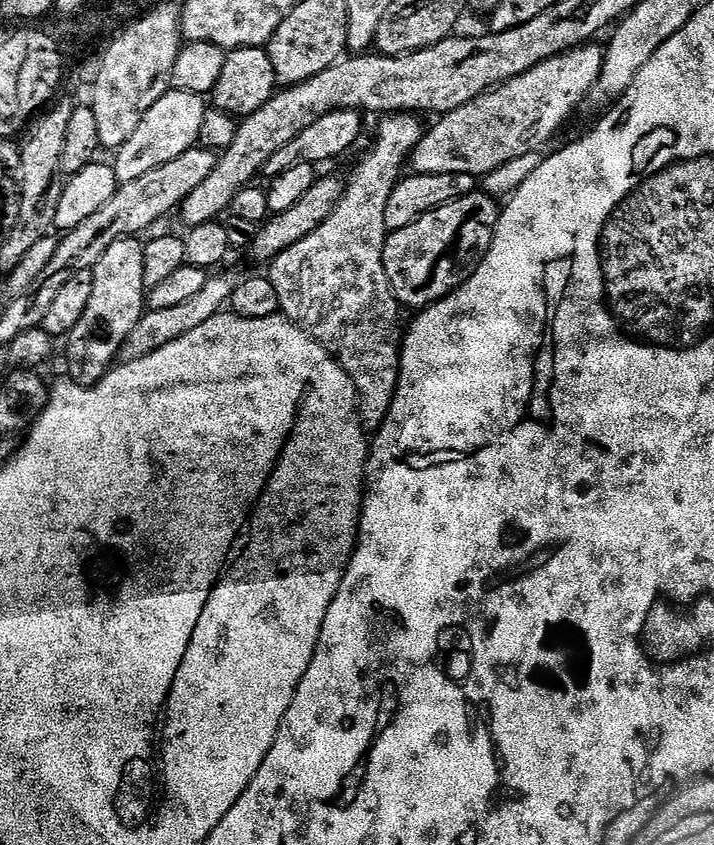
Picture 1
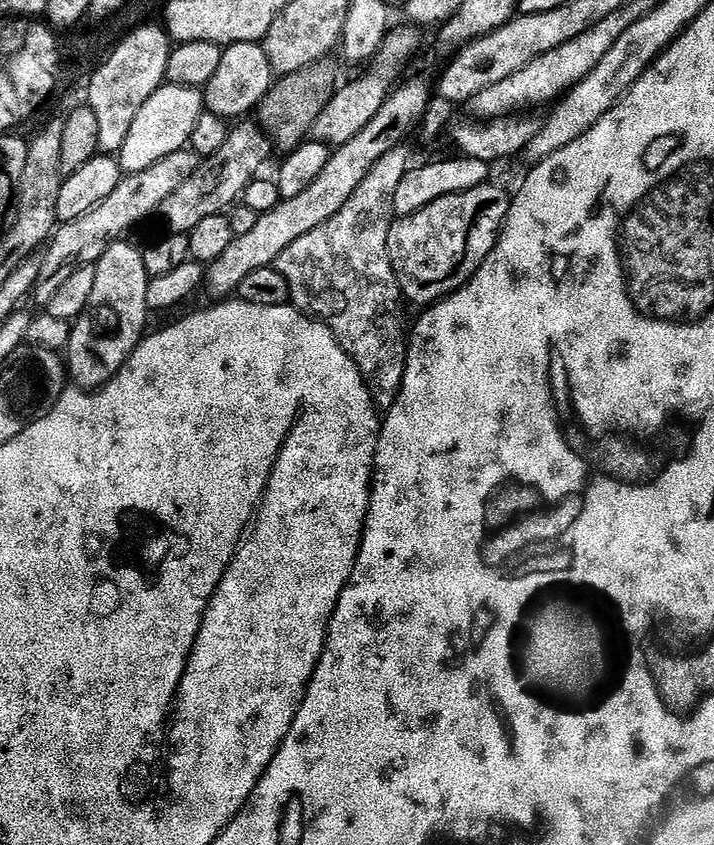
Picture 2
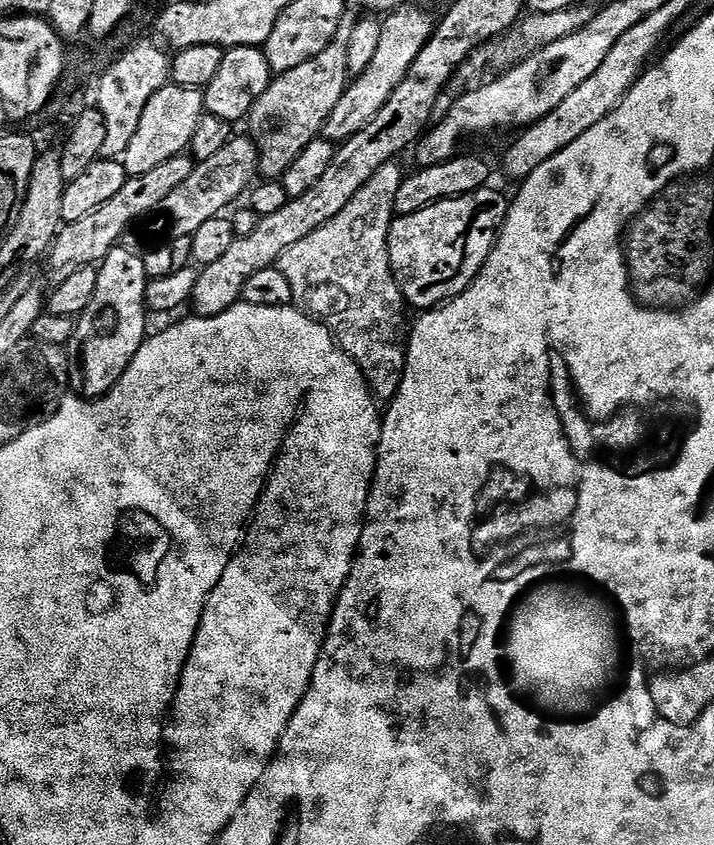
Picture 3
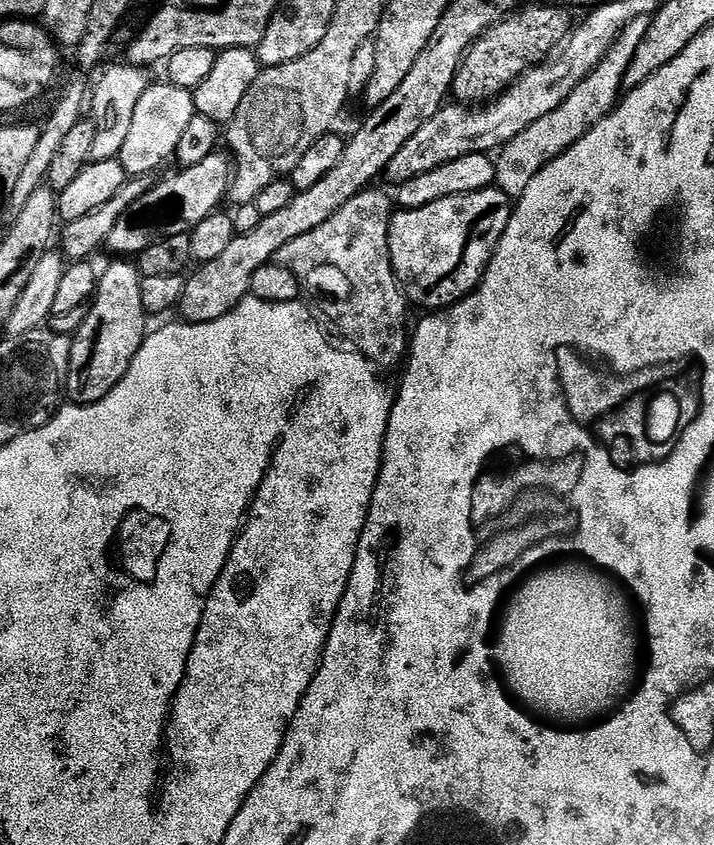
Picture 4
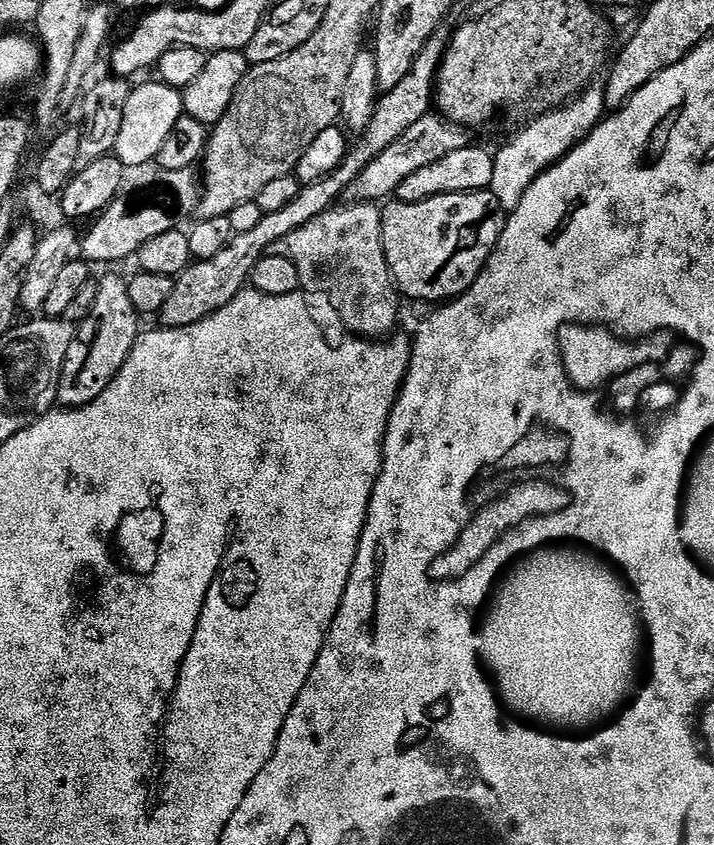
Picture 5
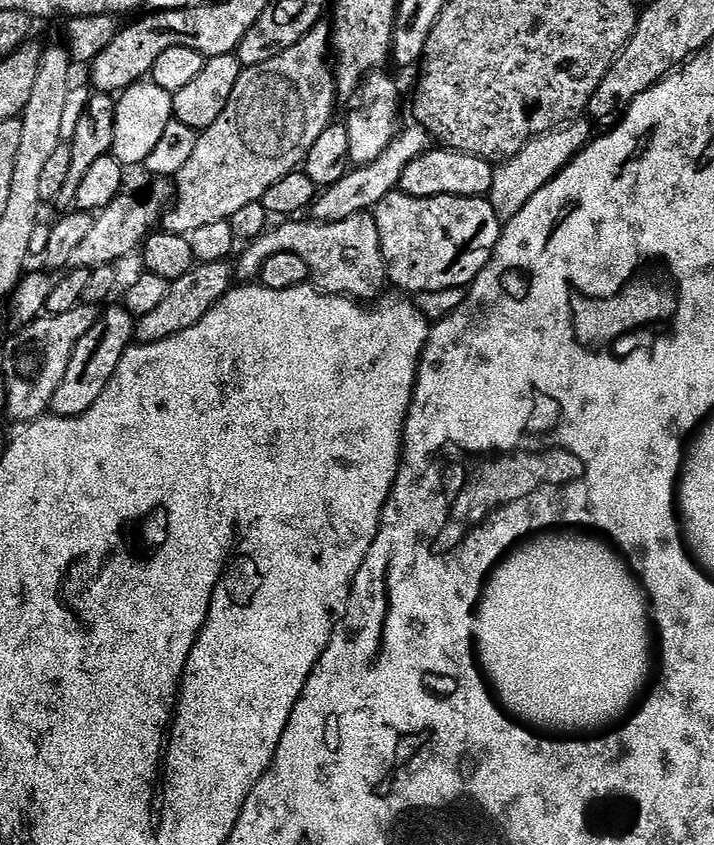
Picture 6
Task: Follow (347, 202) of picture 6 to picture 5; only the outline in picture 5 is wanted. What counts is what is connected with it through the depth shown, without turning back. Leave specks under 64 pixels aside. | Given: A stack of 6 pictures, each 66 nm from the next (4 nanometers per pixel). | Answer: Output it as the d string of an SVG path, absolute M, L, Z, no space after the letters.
M439 114L418 118L418 122L414 122L414 126L410 126L410 130L406 130L402 138L398 138L398 142L390 142L390 146L386 146L386 150L382 150L378 158L365 166L362 174L358 174L358 178L344 191L343 199L348 202L387 201L398 190L398 186L402 186L402 182L406 182L410 174L422 170L422 166L431 166L433 162L446 158L446 154L469 147L468 136L469 133L460 125L451 124Z

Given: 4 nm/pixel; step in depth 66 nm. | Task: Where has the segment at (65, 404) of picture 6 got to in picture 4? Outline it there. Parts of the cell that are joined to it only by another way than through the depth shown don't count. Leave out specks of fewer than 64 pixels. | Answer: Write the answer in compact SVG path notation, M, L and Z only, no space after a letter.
M124 258L113 261L105 272L103 269L99 273L96 295L90 301L89 314L81 328L71 337L66 396L68 392L67 399L74 404L93 404L106 398L106 394L110 394L110 390L122 382L126 370L130 370L130 362L134 362L134 354L138 354L146 335L139 267Z

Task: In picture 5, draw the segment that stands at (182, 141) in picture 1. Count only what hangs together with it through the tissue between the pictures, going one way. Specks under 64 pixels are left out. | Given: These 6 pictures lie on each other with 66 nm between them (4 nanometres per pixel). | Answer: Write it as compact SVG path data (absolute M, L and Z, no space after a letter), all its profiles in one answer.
M140 84L131 89L126 100L126 110L122 114L122 131L118 133L114 154L123 162L125 169L140 168L143 164L152 164L158 150L166 142L170 130L178 118L184 115L184 97L181 89L172 88L169 84Z

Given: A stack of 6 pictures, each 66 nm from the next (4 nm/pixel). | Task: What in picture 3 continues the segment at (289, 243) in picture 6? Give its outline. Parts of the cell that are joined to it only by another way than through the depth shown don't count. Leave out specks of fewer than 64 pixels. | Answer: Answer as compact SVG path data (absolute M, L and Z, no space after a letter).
M396 162L382 165L370 182L366 182L366 186L362 186L362 190L358 190L358 194L354 194L354 198L350 198L334 218L330 218L330 222L318 226L314 234L306 234L302 242L294 242L294 246L288 247L276 263L292 287L295 307L326 325L342 351L360 367L365 380L372 376L368 386L380 402L390 402L396 397L404 377L404 357L408 355L410 335L406 324L404 328L406 301L396 285L388 253L390 226L397 215L396 195L406 175L405 169L398 165Z

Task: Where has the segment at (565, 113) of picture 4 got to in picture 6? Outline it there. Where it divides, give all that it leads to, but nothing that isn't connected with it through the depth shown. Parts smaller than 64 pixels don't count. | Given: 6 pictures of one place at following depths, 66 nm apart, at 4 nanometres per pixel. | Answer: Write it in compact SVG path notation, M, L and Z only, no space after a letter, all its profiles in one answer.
M580 118L567 126L553 128L551 132L529 140L526 147L514 154L514 158L503 161L493 171L492 188L486 198L492 203L494 214L501 222L514 218L514 214L518 214L518 210L522 210L522 206L526 206L526 202L542 190L542 186L550 183L590 143L594 136L591 126L587 119Z

